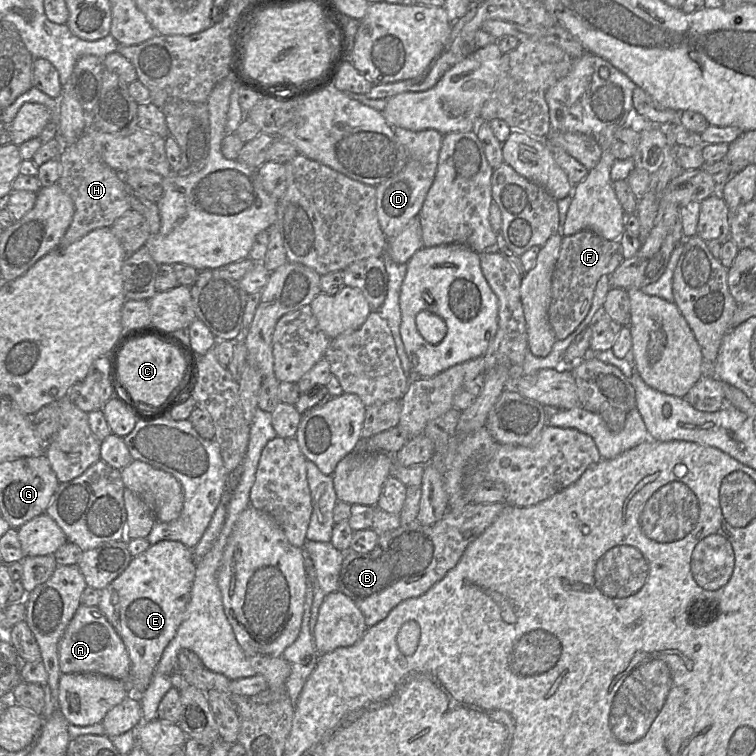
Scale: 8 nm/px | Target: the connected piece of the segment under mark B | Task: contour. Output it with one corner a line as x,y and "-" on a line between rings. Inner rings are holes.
503,502
468,503
462,508
448,508
442,519
433,525
422,525
418,520
414,520
379,535
375,548
370,552
359,553
351,549
342,551
343,560
338,577
338,591
354,602
363,614
367,627
379,623
400,602
421,596
454,568
467,546
494,522
506,505

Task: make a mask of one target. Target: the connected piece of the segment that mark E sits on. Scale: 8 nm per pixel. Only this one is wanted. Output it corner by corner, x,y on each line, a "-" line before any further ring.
163,540
150,545
147,550
135,556
127,568
106,588
101,590
98,607
114,627
125,644
130,658
130,674
150,684
163,651
174,638
183,620
196,573
193,548
178,541

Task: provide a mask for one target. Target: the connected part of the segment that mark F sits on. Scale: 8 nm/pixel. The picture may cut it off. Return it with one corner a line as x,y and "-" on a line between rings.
582,230
571,236
563,236
561,250
552,277
549,321
557,340
564,340
588,314
598,280
602,275
612,274
625,260
618,240
607,240
589,231

